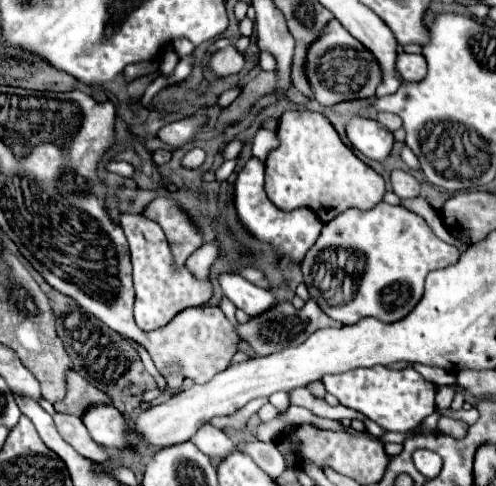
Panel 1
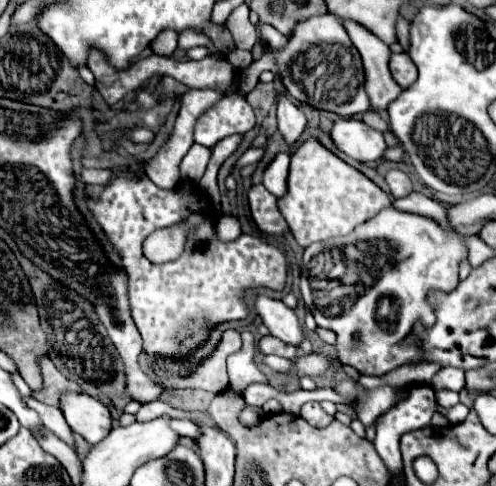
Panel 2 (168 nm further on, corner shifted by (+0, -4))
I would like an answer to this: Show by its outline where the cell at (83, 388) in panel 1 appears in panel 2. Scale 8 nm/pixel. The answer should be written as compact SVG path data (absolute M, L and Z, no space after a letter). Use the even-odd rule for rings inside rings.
M42 357L38 361L40 365L40 371L42 371L42 379L44 379L44 385L42 385L42 391L36 391L32 393L32 397L36 397L40 403L46 403L46 405L54 405L58 407L60 403L60 395L64 391L82 391L76 383L68 381L56 367L54 363L48 359L48 357Z

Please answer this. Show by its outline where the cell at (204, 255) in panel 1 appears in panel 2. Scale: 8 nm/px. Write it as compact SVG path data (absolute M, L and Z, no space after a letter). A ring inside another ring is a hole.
M222 215L216 229L218 229L218 237L222 241L234 241L234 239L238 239L242 235L240 223L238 223L238 219L234 215Z

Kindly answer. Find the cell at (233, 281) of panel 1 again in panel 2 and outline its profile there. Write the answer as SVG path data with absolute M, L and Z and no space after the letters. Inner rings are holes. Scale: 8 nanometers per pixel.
M260 295L256 299L256 311L262 317L264 325L270 329L270 333L280 341L294 347L298 347L304 341L306 335L296 313L290 307L286 307L282 301Z

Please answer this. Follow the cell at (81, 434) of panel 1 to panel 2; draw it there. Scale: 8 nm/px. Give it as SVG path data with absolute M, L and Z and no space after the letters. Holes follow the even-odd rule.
M22 397L22 399L24 399L24 403L26 403L30 409L34 409L34 411L40 415L40 419L42 419L42 423L44 423L46 429L54 431L62 441L66 441L70 447L74 447L72 429L68 427L68 423L66 423L66 419L62 417L62 411L60 411L58 407L44 405L44 403L40 403L40 401L32 399L32 397Z

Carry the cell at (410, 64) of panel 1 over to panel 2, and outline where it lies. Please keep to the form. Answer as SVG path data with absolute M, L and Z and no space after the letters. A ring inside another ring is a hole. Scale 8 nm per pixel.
M392 53L392 55L390 55L390 61L388 61L388 67L390 67L390 73L392 73L394 81L396 81L402 89L410 87L410 83L414 83L416 77L418 77L418 69L416 69L416 65L412 63L412 59L408 59L406 53L398 53L398 55Z

